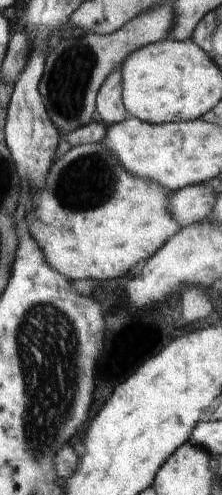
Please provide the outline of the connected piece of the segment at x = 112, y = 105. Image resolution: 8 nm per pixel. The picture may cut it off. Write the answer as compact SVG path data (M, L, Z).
M122 65L114 68L104 80L99 89L99 95L95 103L96 109L102 120L107 125L122 123L132 117L124 107L121 98L122 91Z

